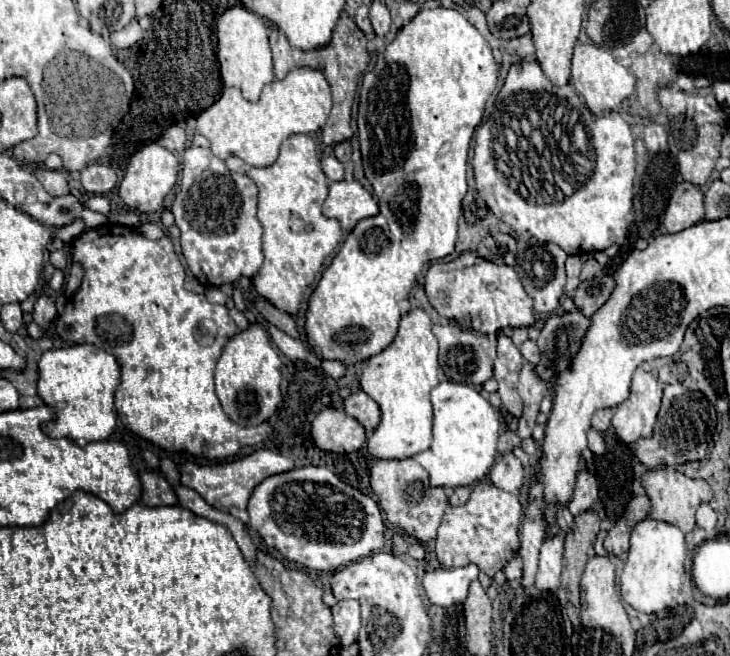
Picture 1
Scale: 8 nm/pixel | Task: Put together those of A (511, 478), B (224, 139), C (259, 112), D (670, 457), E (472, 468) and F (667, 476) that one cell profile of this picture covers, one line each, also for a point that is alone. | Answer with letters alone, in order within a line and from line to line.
A
B C
D
E
F

